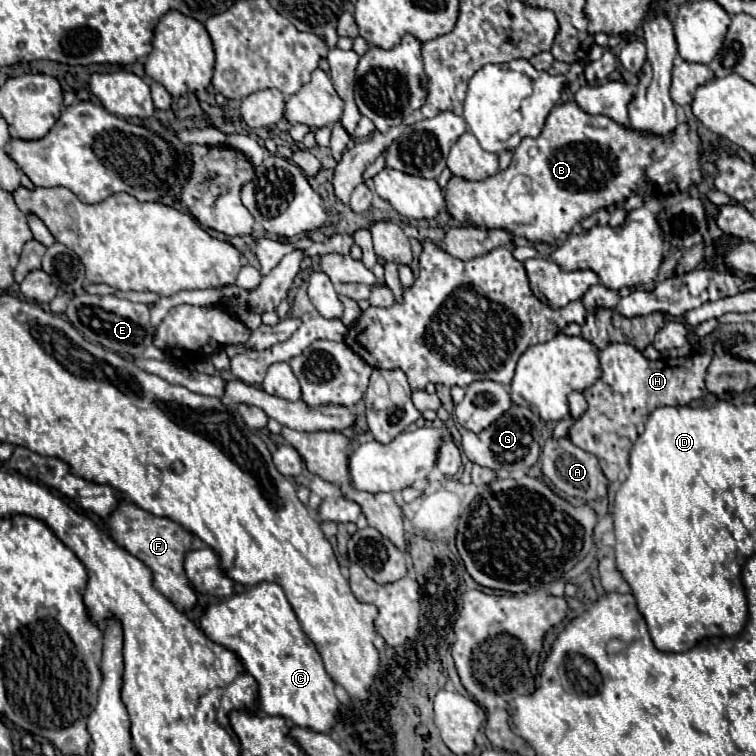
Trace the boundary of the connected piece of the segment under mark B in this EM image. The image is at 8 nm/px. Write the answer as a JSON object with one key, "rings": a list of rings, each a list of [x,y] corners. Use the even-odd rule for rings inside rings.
{"rings":[[[574,101],[560,103],[550,111],[540,135],[536,139],[532,137],[522,139],[518,149],[514,149],[512,163],[506,171],[498,171],[496,175],[486,177],[484,181],[468,181],[452,175],[452,179],[444,187],[446,209],[452,215],[452,219],[460,223],[470,223],[486,229],[506,229],[512,235],[526,237],[529,241],[554,243],[558,237],[572,233],[574,225],[580,219],[592,215],[602,207],[610,207],[624,201],[632,191],[640,191],[642,195],[650,189],[660,193],[668,191],[684,193],[688,191],[690,185],[698,183],[702,179],[698,163],[698,147],[694,141],[690,141],[688,131],[690,131],[688,123],[680,123],[678,131],[674,131],[674,143],[658,143],[658,139],[642,139],[642,135],[614,123],[608,117],[588,115]],[[516,175],[526,175],[530,179],[530,185],[520,195],[506,195],[510,181]]]}

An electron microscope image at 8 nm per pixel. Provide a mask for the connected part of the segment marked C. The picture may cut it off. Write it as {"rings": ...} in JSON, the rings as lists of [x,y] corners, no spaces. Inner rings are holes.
{"rings":[[[260,583],[240,593],[240,597],[236,595],[218,605],[210,605],[202,617],[202,631],[214,643],[234,651],[244,669],[258,681],[258,709],[290,719],[290,723],[314,733],[334,729],[340,705],[334,695],[334,681],[326,673],[316,645],[302,631],[280,585]]]}

